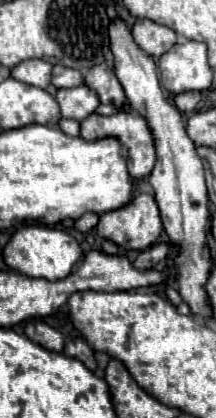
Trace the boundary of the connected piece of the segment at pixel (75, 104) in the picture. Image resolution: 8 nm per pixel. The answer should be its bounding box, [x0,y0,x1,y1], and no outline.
[56,84,100,120]

